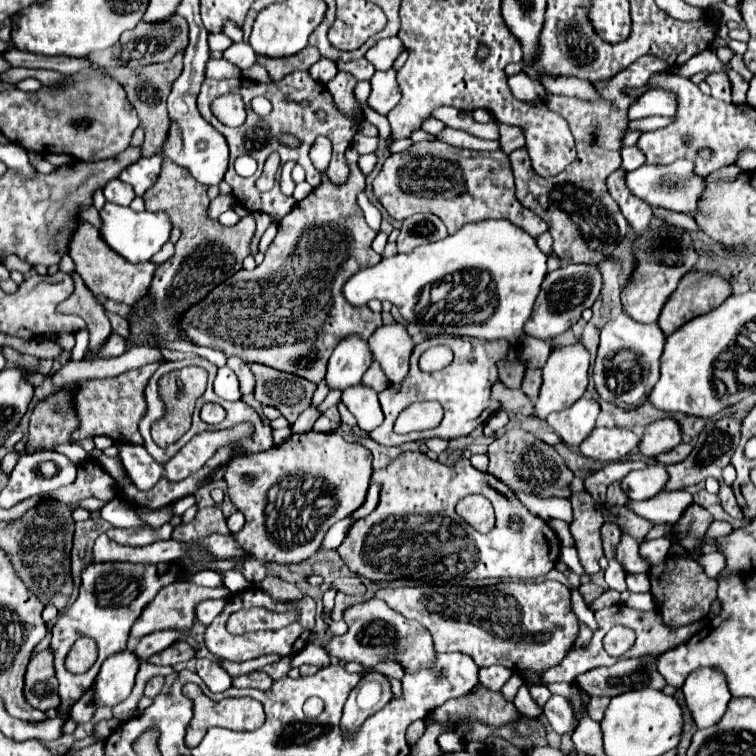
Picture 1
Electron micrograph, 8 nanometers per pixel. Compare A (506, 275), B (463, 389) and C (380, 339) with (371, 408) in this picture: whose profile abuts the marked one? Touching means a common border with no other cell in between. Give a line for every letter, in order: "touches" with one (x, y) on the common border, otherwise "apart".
A: apart
B: touches (382, 412)
C: apart

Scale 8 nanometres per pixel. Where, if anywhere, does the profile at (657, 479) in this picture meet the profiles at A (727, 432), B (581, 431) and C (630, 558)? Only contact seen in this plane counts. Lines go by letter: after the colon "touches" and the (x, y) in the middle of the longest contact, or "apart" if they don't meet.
A: touches (667, 477)
B: apart
C: apart

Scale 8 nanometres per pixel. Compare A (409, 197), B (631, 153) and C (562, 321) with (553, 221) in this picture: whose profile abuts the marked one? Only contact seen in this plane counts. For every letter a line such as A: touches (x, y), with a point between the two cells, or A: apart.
A: touches (520, 201)
B: touches (620, 157)
C: touches (580, 263)

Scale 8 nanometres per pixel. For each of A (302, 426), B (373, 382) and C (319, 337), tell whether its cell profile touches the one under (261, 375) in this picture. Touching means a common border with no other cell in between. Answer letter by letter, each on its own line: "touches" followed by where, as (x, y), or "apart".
A: touches (301, 413)
B: apart
C: touches (284, 372)

